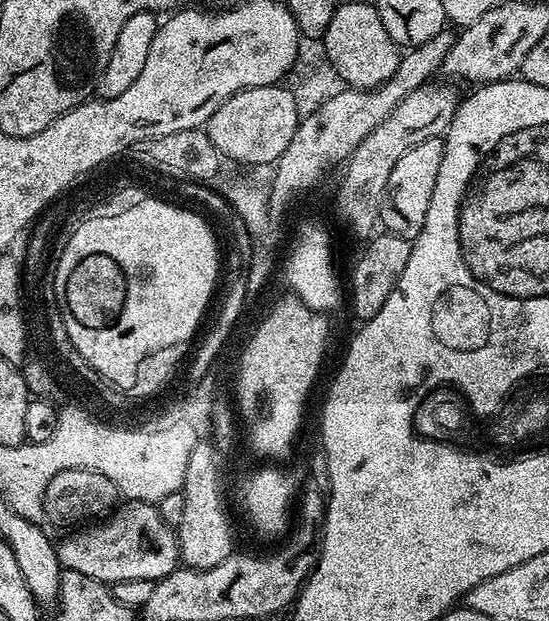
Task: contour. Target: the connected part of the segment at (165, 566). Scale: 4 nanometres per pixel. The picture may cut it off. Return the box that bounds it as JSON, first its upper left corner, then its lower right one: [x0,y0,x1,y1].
[56,500,180,583]

